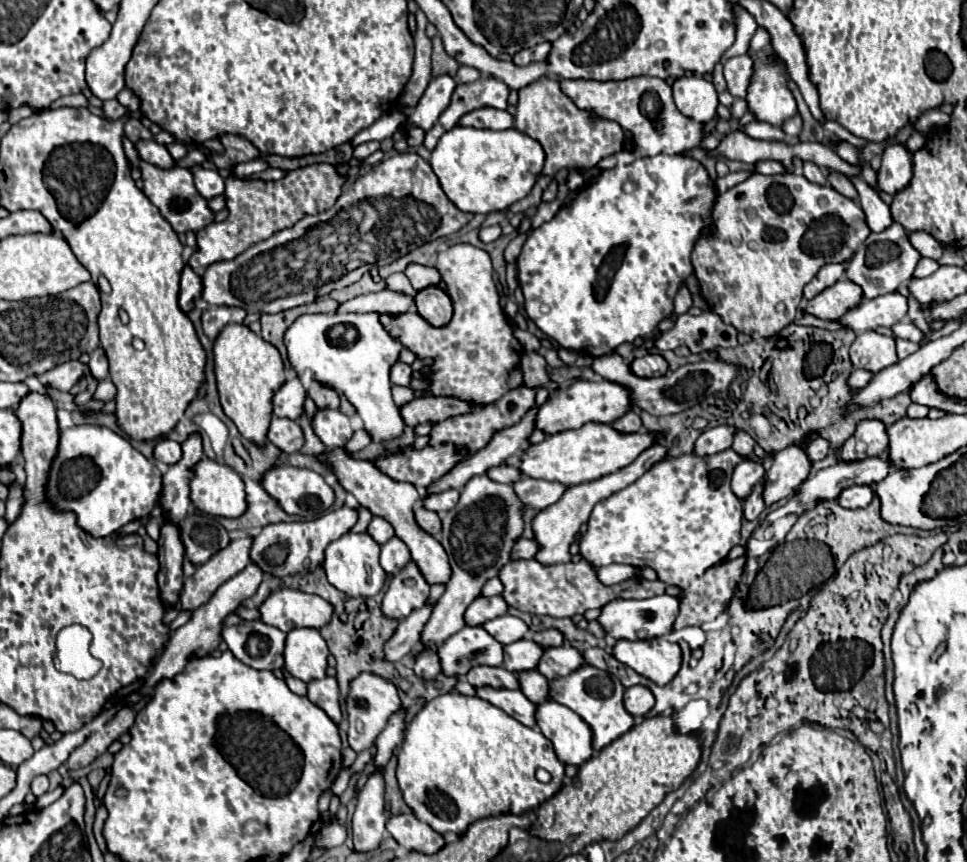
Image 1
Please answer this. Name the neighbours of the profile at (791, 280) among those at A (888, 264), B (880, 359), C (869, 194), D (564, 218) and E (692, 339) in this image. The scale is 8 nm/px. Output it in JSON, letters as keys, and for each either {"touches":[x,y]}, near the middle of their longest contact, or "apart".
{"A":{"touches":[852,255]},"B":"apart","C":{"touches":[865,218]},"D":{"touches":[692,248]},"E":{"touches":[723,320]}}

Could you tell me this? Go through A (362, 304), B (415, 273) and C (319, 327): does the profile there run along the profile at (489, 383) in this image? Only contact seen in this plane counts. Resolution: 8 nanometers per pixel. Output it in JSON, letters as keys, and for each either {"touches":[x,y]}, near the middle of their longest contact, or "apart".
{"A":{"touches":[397,313]},"B":{"touches":[438,272]},"C":{"touches":[388,331]}}

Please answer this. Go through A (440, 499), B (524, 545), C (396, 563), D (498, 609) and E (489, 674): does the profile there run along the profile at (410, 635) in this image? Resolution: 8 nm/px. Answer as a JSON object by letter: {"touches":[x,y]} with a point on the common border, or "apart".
{"A":"apart","B":"apart","C":"apart","D":"apart","E":"apart"}

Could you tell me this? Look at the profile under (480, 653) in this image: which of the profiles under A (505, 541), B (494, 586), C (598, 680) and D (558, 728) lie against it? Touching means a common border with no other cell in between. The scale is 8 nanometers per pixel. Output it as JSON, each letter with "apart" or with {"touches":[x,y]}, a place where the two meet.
{"A":{"touches":[450,636]},"B":"apart","C":"apart","D":"apart"}

